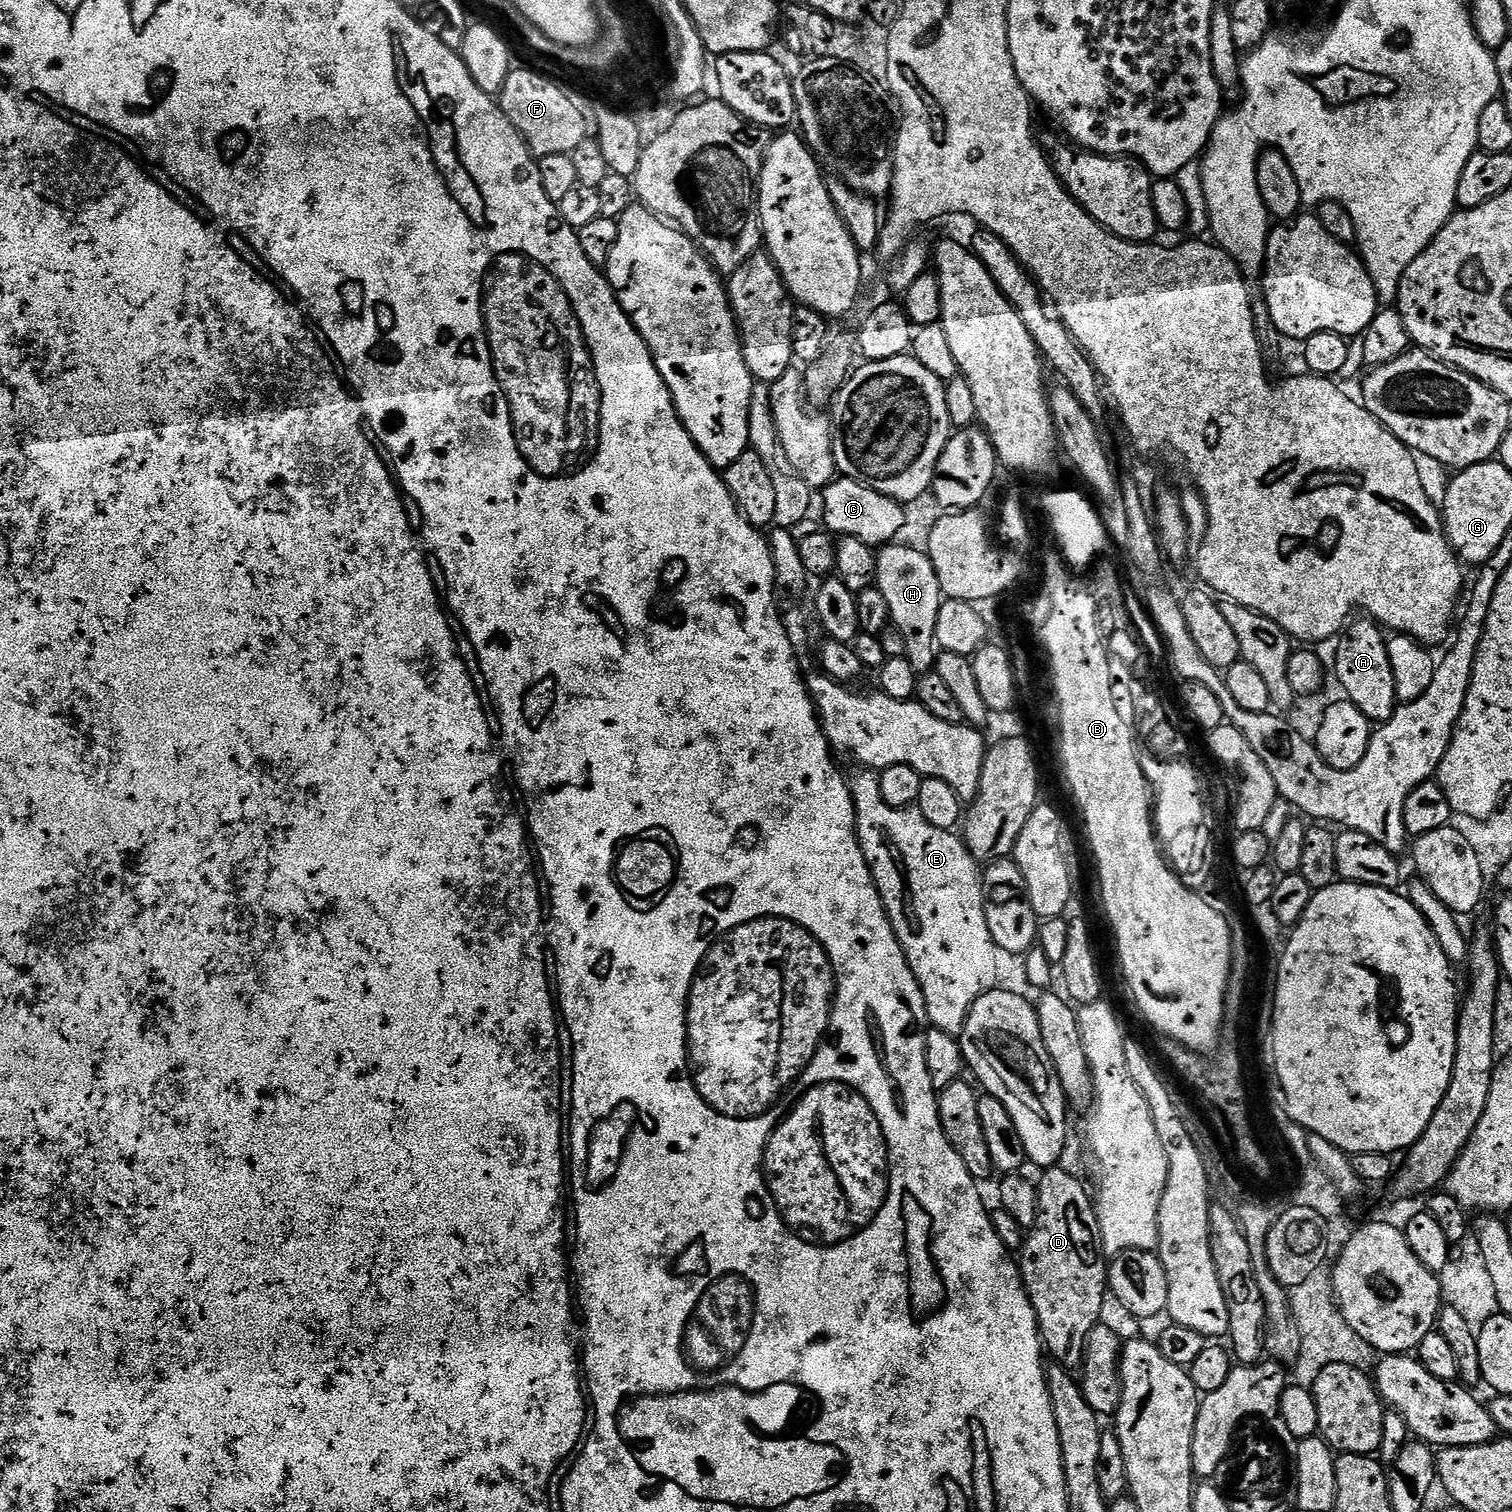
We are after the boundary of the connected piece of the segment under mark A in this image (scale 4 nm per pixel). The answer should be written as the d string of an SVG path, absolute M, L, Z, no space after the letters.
M1356 618L1345 627L1336 648L1336 676L1344 687L1343 695L1373 725L1387 724L1396 713L1398 701L1394 690L1394 670L1390 670L1388 642L1381 625L1371 618Z

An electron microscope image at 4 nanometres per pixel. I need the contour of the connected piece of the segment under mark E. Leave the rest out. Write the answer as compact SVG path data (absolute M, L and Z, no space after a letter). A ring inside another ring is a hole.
M872 770L859 771L850 776L850 787L862 854L870 866L894 934L910 962L910 970L914 970L914 978L918 978L920 983L928 1011L927 1023L938 1030L946 1030L946 1034L959 1037L964 1031L968 1011L982 994L997 987L996 975L1000 972L1000 964L996 961L998 949L990 938L990 926L986 926L981 865L955 831L947 832L938 830L938 826L930 826L930 822L922 818L919 808L886 806L879 775Z

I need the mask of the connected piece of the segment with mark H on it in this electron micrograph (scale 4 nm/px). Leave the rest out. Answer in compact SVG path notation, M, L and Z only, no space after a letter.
M893 542L876 552L876 589L886 598L888 619L891 627L897 628L906 641L904 655L914 666L917 674L933 671L936 667L938 645L936 627L942 593L938 574L934 570L928 553L919 553L901 542Z

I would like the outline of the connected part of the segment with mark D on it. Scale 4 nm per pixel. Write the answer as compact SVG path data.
M1064 1166L1055 1168L1045 1168L1039 1173L1040 1180L1036 1184L1036 1193L1038 1194L1038 1218L1034 1222L1034 1226L1027 1233L1026 1239L1023 1241L1022 1247L1018 1252L1018 1267L1020 1277L1024 1280L1024 1289L1028 1291L1030 1302L1036 1311L1036 1321L1040 1327L1040 1339L1046 1349L1047 1355L1051 1357L1057 1364L1061 1364L1063 1368L1076 1370L1084 1363L1084 1347L1086 1346L1086 1338L1090 1334L1090 1330L1094 1330L1094 1326L1101 1323L1104 1312L1104 1292L1109 1291L1108 1287L1108 1264L1104 1250L1100 1246L1100 1227L1098 1226L1098 1218L1096 1217L1096 1206L1093 1197L1084 1189L1084 1184L1072 1172L1067 1172Z

